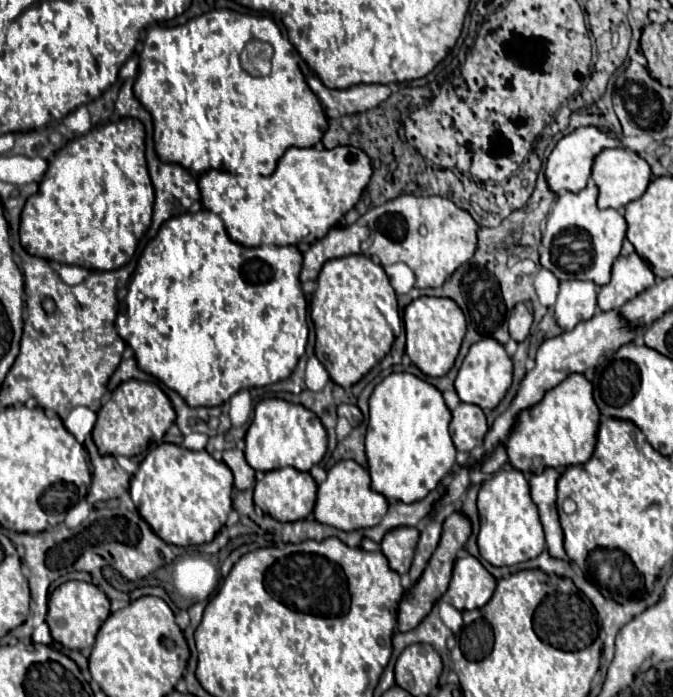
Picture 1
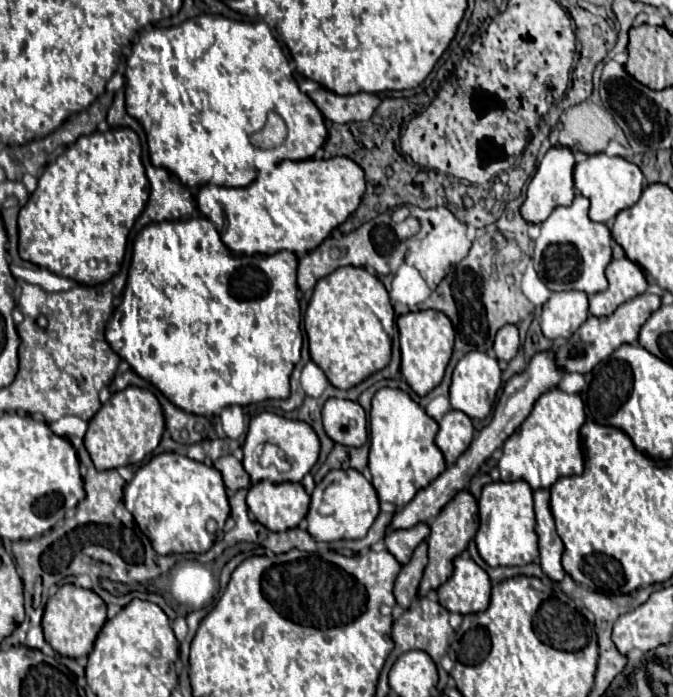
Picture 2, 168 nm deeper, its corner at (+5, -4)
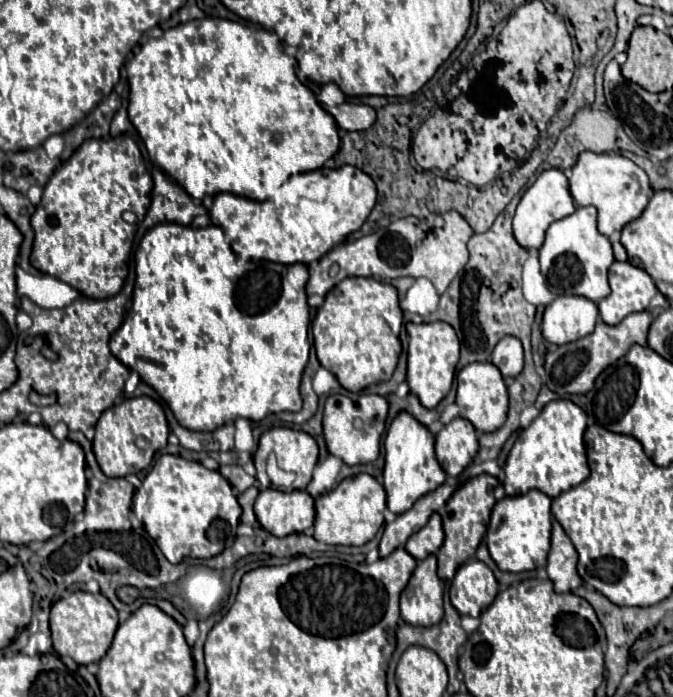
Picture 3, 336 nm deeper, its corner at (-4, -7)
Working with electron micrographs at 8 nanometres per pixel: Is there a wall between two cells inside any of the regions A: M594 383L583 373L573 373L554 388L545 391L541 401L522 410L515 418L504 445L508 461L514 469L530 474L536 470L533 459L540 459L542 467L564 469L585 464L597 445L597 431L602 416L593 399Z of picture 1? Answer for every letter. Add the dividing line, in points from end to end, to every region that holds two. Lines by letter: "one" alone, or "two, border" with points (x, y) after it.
A: one

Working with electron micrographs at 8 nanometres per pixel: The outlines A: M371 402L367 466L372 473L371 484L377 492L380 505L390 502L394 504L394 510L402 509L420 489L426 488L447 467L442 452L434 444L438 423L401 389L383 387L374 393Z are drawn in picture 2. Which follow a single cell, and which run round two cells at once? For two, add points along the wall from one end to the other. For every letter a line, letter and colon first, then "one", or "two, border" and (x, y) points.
A: one

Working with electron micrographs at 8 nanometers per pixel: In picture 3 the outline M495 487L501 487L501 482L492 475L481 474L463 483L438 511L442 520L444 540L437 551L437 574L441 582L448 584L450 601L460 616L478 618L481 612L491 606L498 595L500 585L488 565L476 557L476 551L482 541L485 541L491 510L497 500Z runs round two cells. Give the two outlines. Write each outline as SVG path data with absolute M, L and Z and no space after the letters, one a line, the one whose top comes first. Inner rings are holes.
M481 474L472 477L463 483L447 501L447 504L438 511L442 520L444 540L437 551L437 574L441 582L449 584L455 572L462 563L476 557L476 551L482 541L485 541L491 510L497 500L495 487L501 487L501 482L492 475Z
M477 557L462 563L449 582L450 601L460 616L478 618L491 606L498 595L500 585L493 571Z

